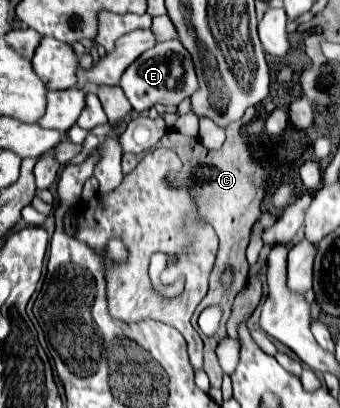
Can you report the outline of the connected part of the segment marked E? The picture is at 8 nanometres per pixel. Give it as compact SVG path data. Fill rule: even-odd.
M169 40L153 46L151 50L145 50L121 76L119 80L125 96L129 98L133 110L145 112L157 102L169 102L179 104L187 96L191 96L197 90L197 76L193 70L193 62L189 52L183 48L179 40Z

